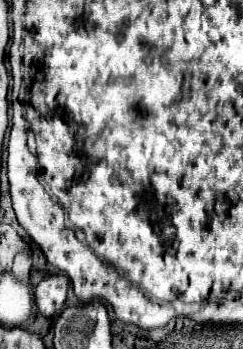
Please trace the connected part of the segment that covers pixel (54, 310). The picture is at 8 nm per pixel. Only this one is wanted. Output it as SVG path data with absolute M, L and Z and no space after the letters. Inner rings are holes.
M49 275L35 287L37 309L45 317L55 317L63 311L67 301L69 279L65 275Z

